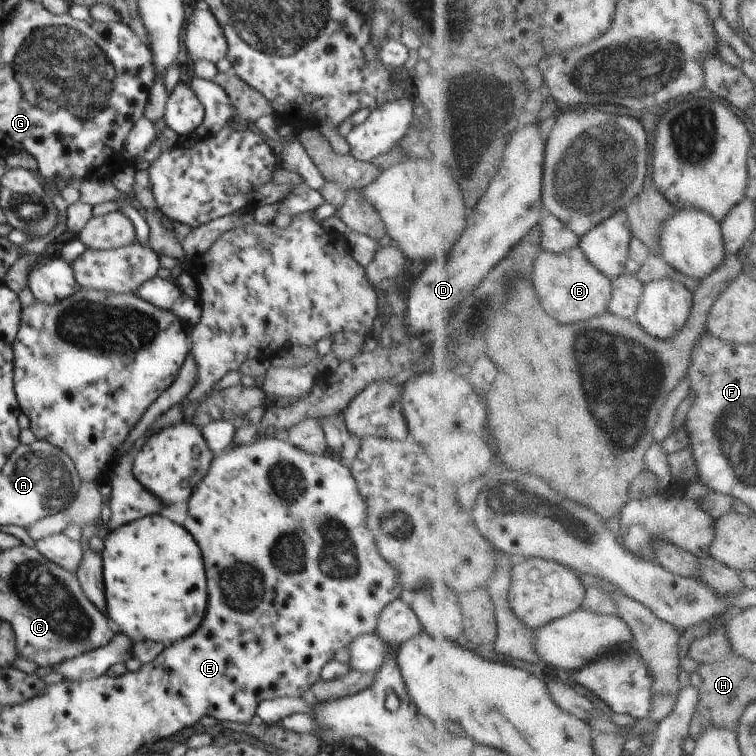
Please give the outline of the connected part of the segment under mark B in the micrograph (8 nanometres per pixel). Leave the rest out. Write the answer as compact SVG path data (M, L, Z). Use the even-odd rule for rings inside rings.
M581 248L561 255L545 250L536 261L535 287L542 306L546 312L550 312L550 316L556 316L562 324L570 324L590 320L609 311L613 302L613 280L606 273L600 272Z

